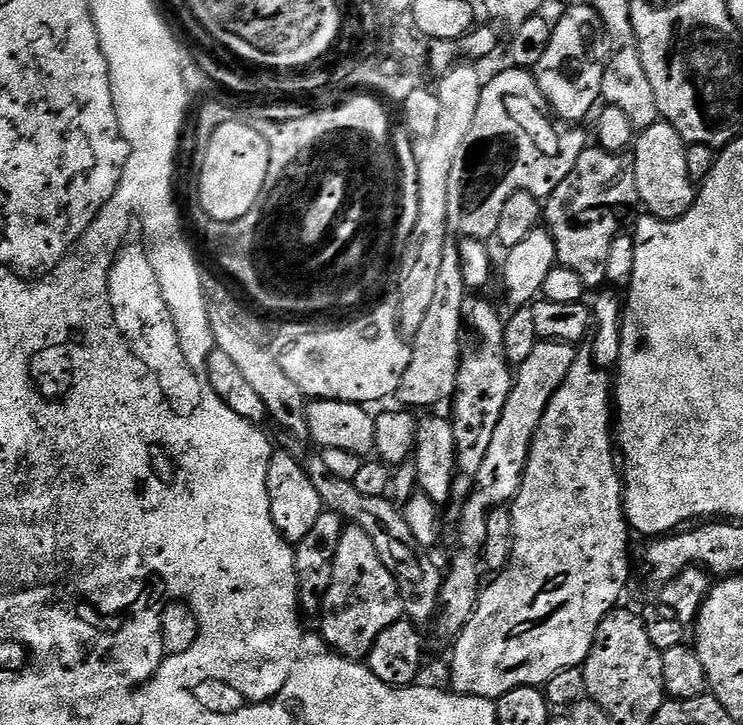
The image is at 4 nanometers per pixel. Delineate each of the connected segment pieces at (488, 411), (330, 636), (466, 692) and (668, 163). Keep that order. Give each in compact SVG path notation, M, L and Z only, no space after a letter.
M469 295L464 304L464 323L467 331L473 332L480 339L480 345L476 352L465 351L460 361L460 369L456 378L456 392L450 401L450 419L454 430L454 442L456 443L456 470L459 475L452 482L452 495L457 501L463 502L474 491L475 474L482 470L482 462L486 458L486 450L490 450L490 441L494 438L494 430L498 427L498 418L502 414L502 406L506 406L506 398L510 398L512 381L514 379L513 365L508 363L504 356L504 325L505 317L496 313L496 308L488 300L483 300L483 295Z
M355 526L345 527L338 542L338 554L334 554L330 586L319 617L320 635L333 652L360 662L368 657L374 642L378 642L378 634L382 634L386 626L394 626L394 622L403 616L404 599L398 582L394 574L382 566L382 558L378 558L378 550L374 550L370 534Z
M600 290L595 293L596 301L591 301L590 311L592 313L593 325L590 329L590 335L576 348L576 357L574 358L574 366L570 366L570 374L566 374L566 382L562 382L562 386L558 386L558 390L554 394L554 398L550 398L550 406L546 406L546 414L542 414L542 422L538 422L538 430L532 439L530 446L530 458L526 466L526 474L524 481L520 487L520 492L516 495L516 499L512 501L510 507L512 510L512 521L514 522L514 546L510 554L510 562L501 572L495 573L491 577L492 585L485 587L480 593L480 601L476 603L474 614L466 622L466 626L455 637L456 645L452 648L452 684L451 691L462 694L463 696L477 696L478 698L486 698L493 702L499 700L502 694L506 694L515 688L535 688L542 686L550 678L554 678L554 674L558 674L558 670L566 670L567 668L578 668L583 665L584 659L590 654L590 650L596 641L596 631L601 622L611 614L613 608L621 603L620 595L628 588L628 536L630 537L630 525L628 517L624 514L624 477L622 475L621 465L618 463L618 452L614 447L614 369L620 362L620 326L622 323L622 300L615 296L614 293L608 292L612 290Z
M658 122L643 129L634 140L634 174L638 182L638 194L643 211L660 220L677 220L690 210L696 200L697 185L692 183L686 171L688 145L674 130L674 126Z

